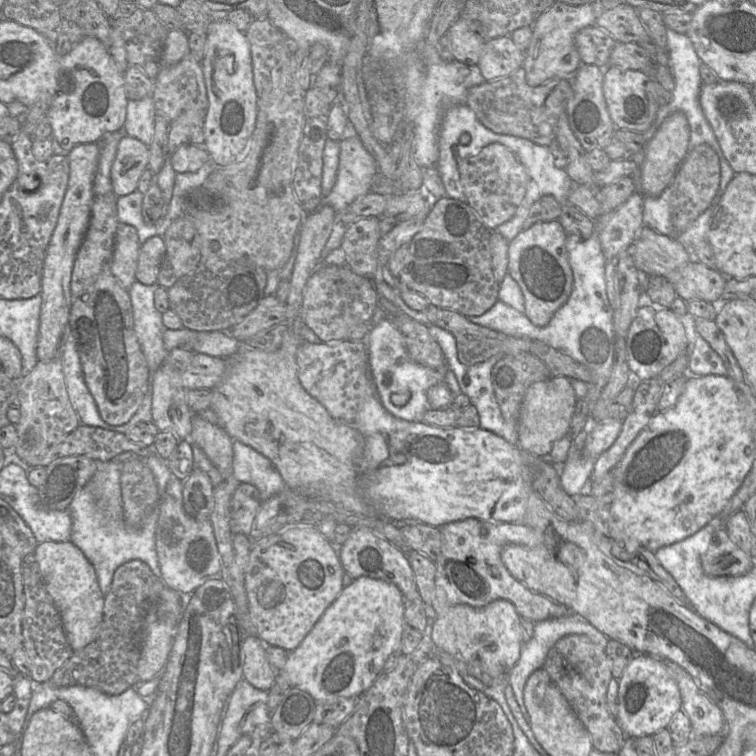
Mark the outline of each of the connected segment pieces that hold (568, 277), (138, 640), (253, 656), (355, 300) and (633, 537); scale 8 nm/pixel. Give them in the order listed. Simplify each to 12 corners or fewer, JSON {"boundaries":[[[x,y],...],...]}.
{"boundaries":[[[558,220],[509,242],[524,314],[546,326],[573,289]],[[141,560],[114,572],[91,642],[50,681],[119,695],[140,684],[147,608],[166,587]],[[257,636],[243,641],[243,678],[269,691],[276,672]],[[347,266],[318,267],[300,315],[322,343],[369,323],[378,293]],[[690,376],[610,471],[617,542],[717,519],[755,460],[727,376]]]}

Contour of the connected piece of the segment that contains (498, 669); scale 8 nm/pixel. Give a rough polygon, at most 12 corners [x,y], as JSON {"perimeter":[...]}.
{"perimeter":[[508,600],[452,606],[434,649],[507,675],[522,648]]}

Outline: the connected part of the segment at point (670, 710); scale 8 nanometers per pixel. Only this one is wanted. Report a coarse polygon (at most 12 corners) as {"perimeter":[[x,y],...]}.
{"perimeter":[[637,654],[618,681],[615,719],[653,736],[682,708],[668,662]]}

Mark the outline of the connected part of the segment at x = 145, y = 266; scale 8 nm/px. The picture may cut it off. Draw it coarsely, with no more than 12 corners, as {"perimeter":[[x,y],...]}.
{"perimeter":[[163,236],[140,244],[136,281],[156,283],[165,255]]}

